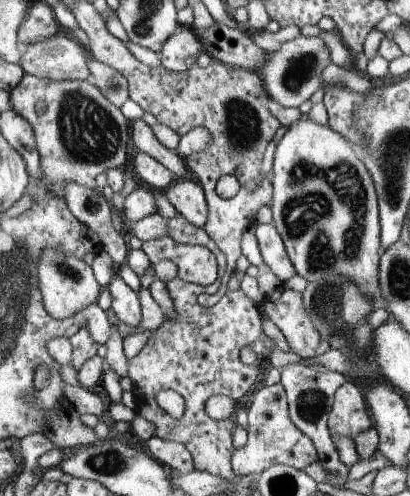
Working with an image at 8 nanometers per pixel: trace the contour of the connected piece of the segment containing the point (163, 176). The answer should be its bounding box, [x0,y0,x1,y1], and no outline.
[133,152,175,189]

